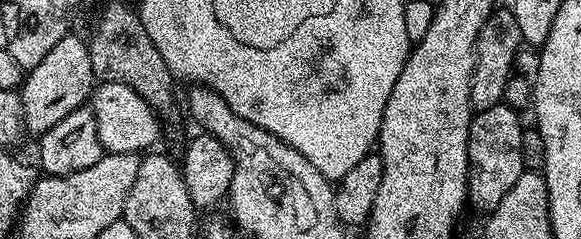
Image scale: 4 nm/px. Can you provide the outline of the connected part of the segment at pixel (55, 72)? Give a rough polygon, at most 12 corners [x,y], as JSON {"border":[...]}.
{"border":[[63,36],[19,88],[37,137],[95,90],[89,44]]}

